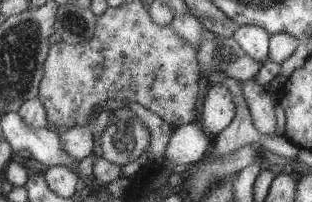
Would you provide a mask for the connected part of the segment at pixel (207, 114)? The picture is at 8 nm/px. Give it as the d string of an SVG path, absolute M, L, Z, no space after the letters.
M212 84L204 98L200 124L210 136L218 136L236 116L236 105L230 89L224 85Z

